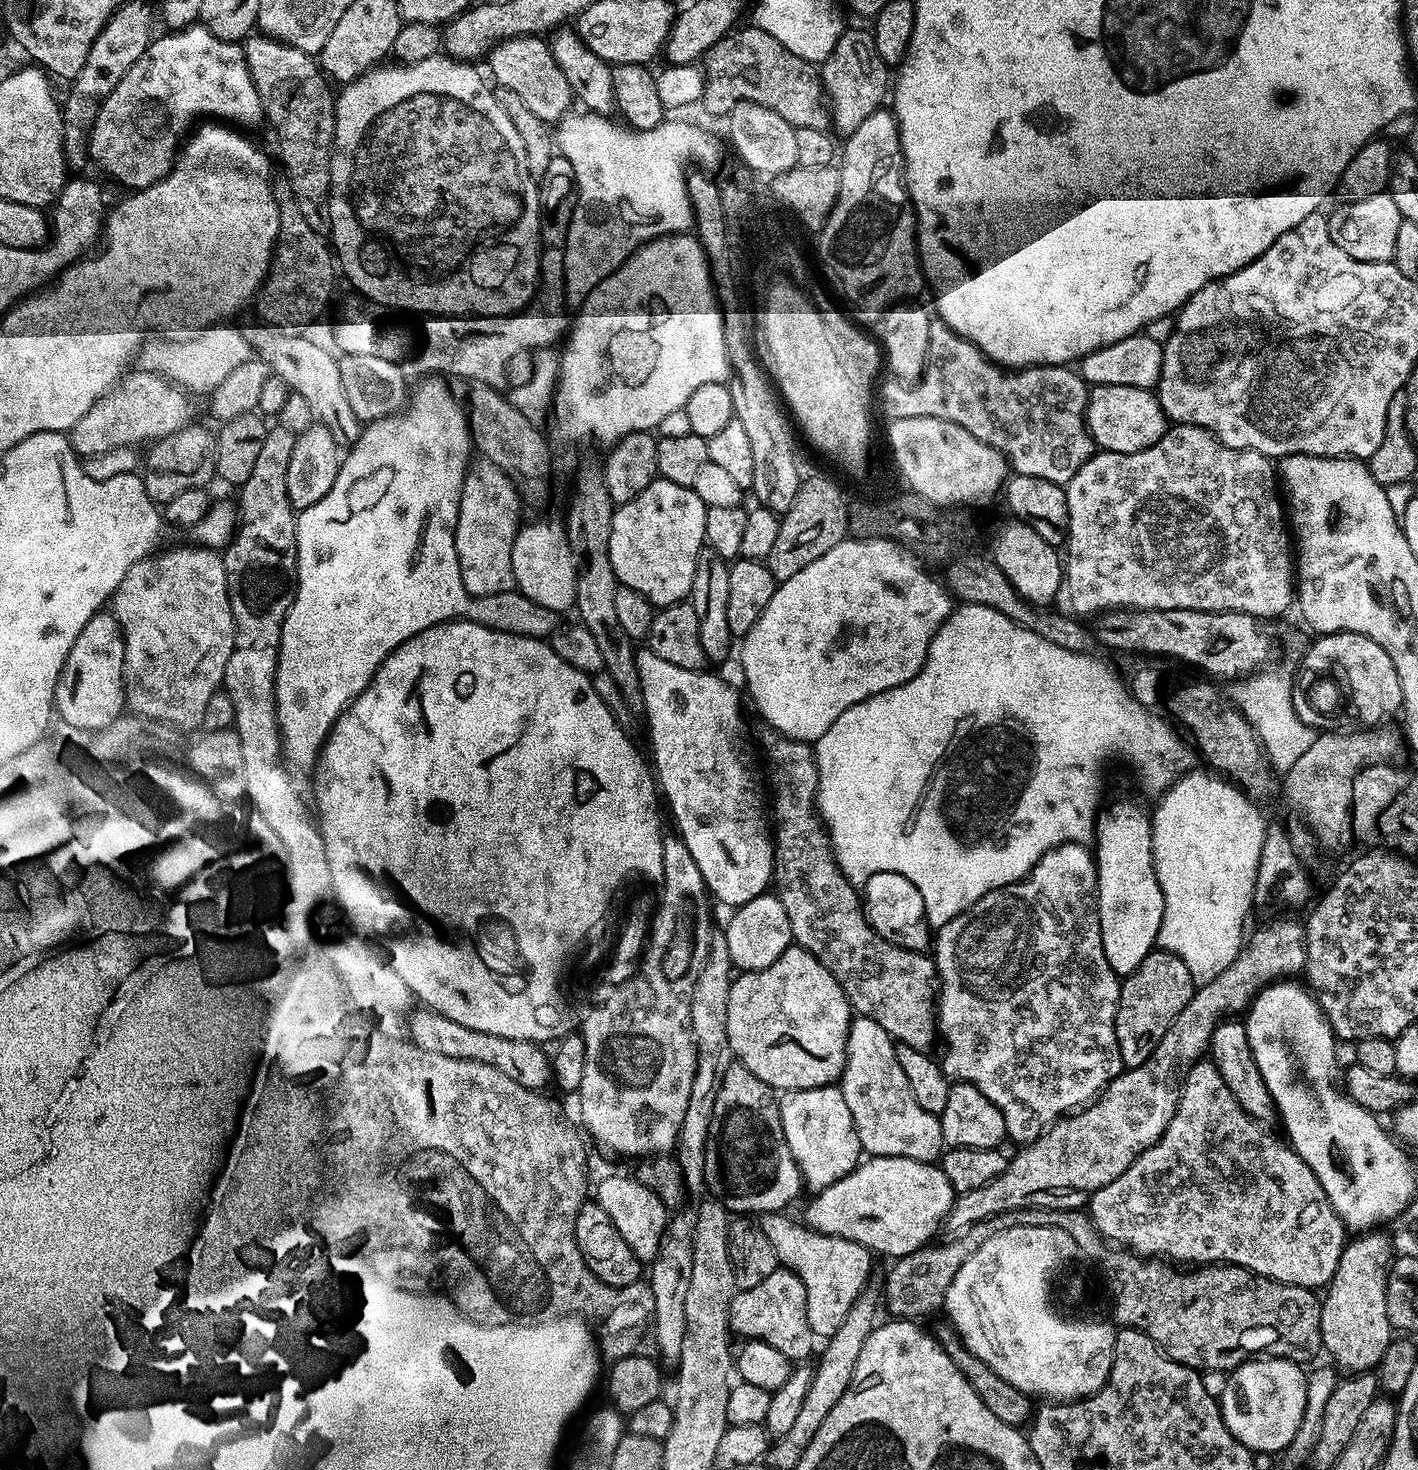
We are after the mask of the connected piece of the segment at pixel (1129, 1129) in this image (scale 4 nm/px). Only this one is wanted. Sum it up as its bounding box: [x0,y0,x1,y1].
[946,919,1306,1230]

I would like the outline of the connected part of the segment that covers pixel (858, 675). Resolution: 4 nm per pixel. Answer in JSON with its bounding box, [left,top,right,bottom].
[740,538,954,742]

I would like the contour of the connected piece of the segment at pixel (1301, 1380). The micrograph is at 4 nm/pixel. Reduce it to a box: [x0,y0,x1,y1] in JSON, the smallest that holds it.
[1218,1354,1308,1454]

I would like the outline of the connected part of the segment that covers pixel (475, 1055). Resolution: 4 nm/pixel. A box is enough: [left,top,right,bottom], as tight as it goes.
[407,1006,550,1090]

